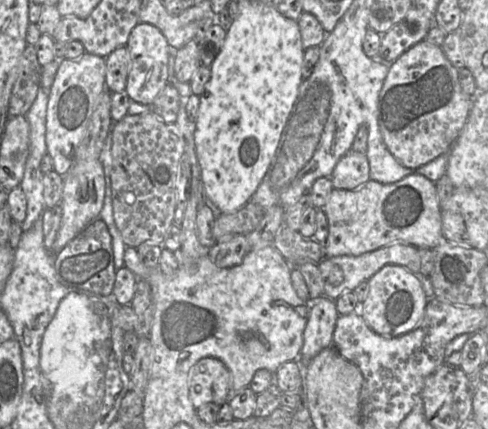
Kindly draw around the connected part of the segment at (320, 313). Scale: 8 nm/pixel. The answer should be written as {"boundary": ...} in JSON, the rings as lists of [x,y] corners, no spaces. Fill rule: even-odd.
{"boundary":[[[321,296],[311,301],[309,318],[303,333],[303,346],[297,359],[309,362],[323,349],[333,346],[333,333],[339,313],[335,301]]]}

